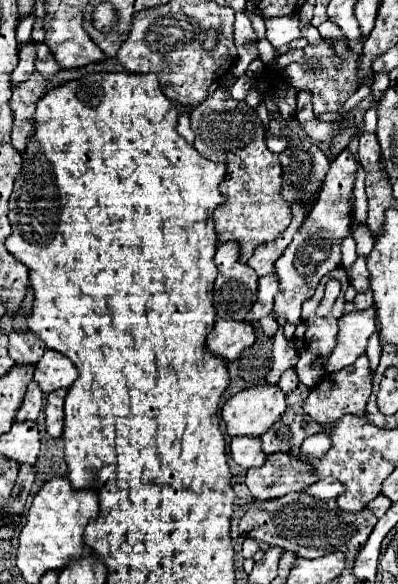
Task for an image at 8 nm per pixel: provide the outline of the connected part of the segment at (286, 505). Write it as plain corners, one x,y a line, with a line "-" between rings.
298,492
286,494
276,500
253,500
240,520
240,536
282,546
284,550
290,550
296,556
304,558
318,558
328,552
340,550
346,556
346,568
352,568
374,526
376,516
366,508
360,512
344,512
336,508
334,500
318,500
306,492

